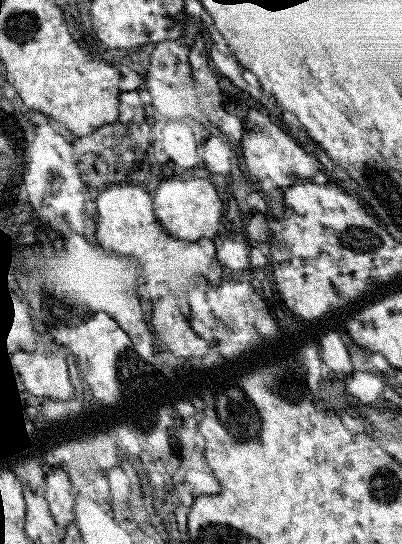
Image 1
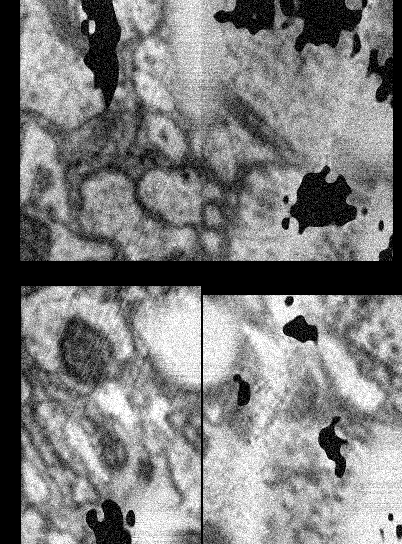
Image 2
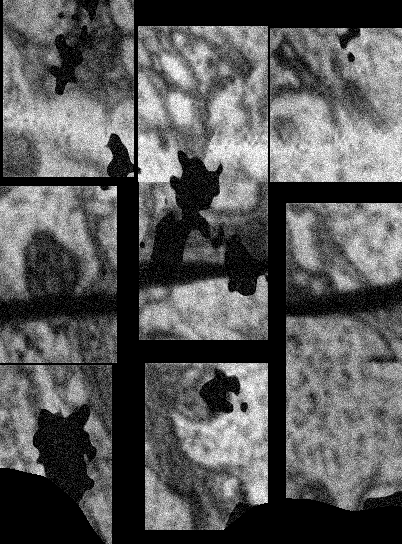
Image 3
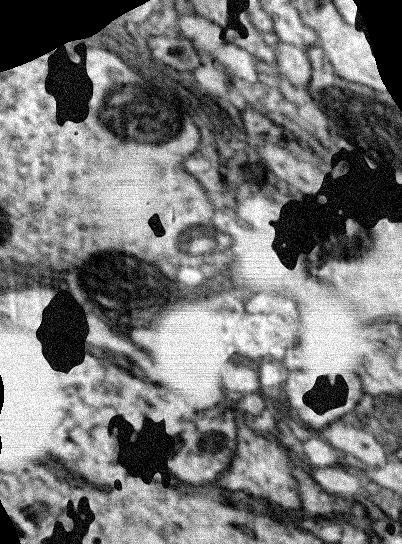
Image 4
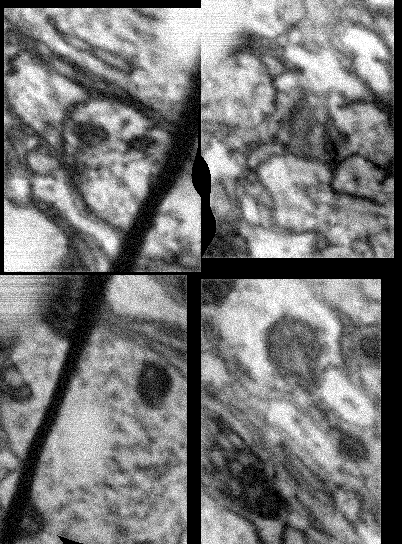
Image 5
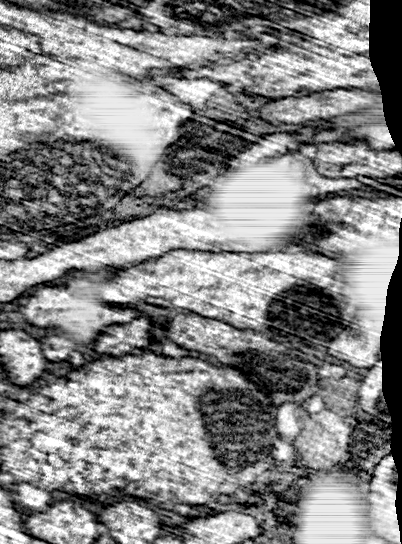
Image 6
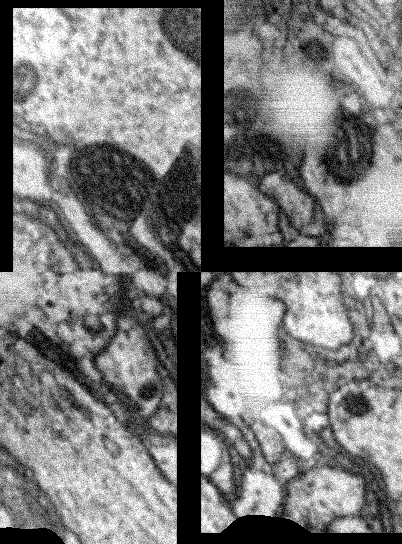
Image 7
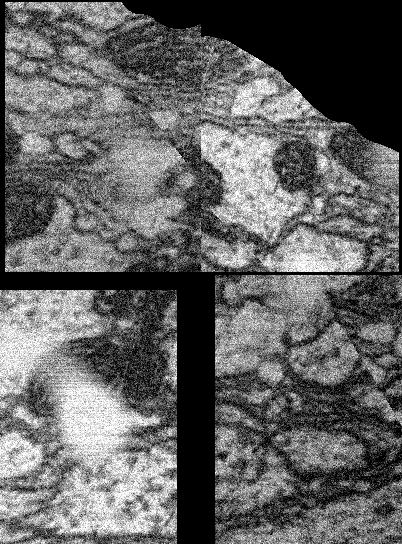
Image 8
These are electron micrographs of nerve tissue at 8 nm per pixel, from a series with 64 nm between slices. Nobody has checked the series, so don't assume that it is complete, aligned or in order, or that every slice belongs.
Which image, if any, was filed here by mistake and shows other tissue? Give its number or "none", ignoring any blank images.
6

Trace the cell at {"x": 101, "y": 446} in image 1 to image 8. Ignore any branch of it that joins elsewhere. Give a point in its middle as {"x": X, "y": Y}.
{"x": 66, "y": 144}

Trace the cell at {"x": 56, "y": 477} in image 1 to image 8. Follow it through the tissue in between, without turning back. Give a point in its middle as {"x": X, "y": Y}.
{"x": 67, "y": 74}

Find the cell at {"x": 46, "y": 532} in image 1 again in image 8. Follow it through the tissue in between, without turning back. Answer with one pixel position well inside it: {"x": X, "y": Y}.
{"x": 28, "y": 40}

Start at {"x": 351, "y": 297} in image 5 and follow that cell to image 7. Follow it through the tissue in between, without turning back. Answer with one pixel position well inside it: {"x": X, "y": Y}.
{"x": 299, "y": 207}

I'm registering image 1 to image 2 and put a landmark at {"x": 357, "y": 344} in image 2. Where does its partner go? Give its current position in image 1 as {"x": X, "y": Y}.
{"x": 353, "y": 329}

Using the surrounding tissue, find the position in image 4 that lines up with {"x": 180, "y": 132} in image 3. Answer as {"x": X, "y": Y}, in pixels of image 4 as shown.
{"x": 307, "y": 434}

